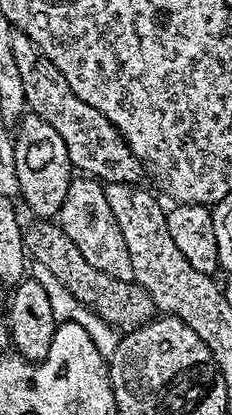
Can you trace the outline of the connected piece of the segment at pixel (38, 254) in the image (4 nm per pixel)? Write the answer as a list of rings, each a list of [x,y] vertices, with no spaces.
[[[34,219],[31,222],[30,226],[27,224],[22,230],[22,243],[29,260],[33,264],[43,264],[81,305],[123,334],[144,327],[154,320],[154,301],[148,291],[144,291],[144,287],[134,281],[121,281],[96,271],[96,267],[92,267],[92,263],[80,255],[80,247],[76,247],[76,243],[72,243],[72,239],[68,239],[68,235],[62,232],[61,224],[50,219]]]

